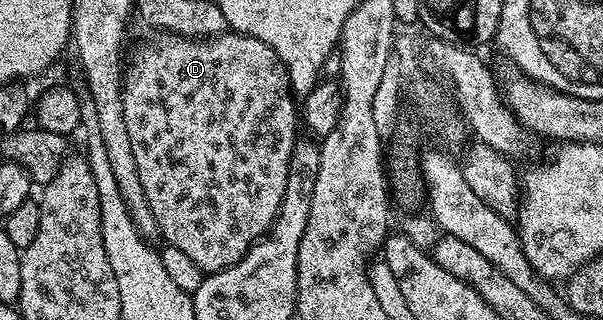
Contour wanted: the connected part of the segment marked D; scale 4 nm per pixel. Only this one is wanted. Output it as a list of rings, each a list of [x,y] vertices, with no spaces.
[[[227,31],[220,33],[216,37],[204,37],[201,39],[195,39],[193,37],[179,37],[175,36],[174,41],[170,45],[170,53],[166,49],[157,49],[154,45],[146,45],[138,54],[134,57],[134,62],[129,62],[128,68],[124,73],[124,84],[122,87],[122,102],[124,103],[124,124],[128,127],[128,139],[132,139],[132,155],[136,155],[136,171],[140,171],[140,183],[144,187],[144,195],[148,199],[148,207],[152,207],[152,215],[156,219],[158,224],[158,232],[161,240],[166,240],[168,244],[174,249],[179,249],[192,264],[198,269],[203,269],[203,274],[209,275],[211,273],[219,273],[222,269],[227,269],[235,265],[238,260],[245,253],[253,247],[255,241],[260,240],[261,237],[265,237],[269,233],[271,227],[274,225],[276,215],[280,211],[280,203],[284,199],[284,187],[288,187],[288,167],[290,166],[290,160],[292,159],[292,147],[294,142],[299,140],[300,133],[298,133],[298,125],[300,129],[300,113],[296,108],[296,98],[293,89],[290,88],[290,80],[288,79],[288,71],[284,67],[284,63],[276,55],[276,51],[272,51],[272,47],[268,47],[268,43],[260,43],[260,39],[255,37],[249,37],[243,33],[235,33],[233,31]]]

